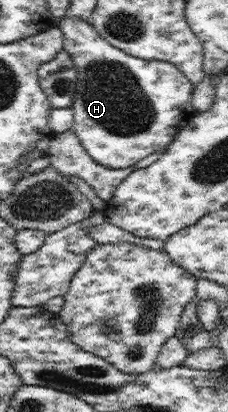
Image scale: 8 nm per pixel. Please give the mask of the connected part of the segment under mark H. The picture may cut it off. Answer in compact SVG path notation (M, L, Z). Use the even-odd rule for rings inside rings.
M62 18L58 26L63 33L64 51L69 53L77 70L72 130L97 164L112 169L127 168L148 155L163 152L179 130L198 114L191 104L194 84L175 65L128 55L99 36L91 20Z

